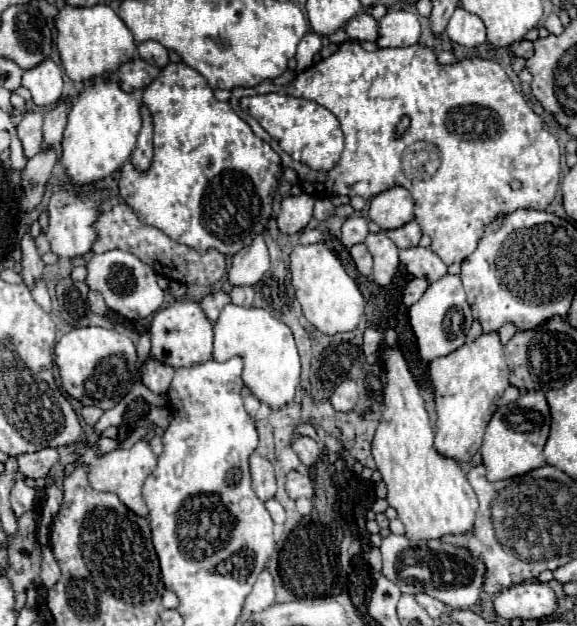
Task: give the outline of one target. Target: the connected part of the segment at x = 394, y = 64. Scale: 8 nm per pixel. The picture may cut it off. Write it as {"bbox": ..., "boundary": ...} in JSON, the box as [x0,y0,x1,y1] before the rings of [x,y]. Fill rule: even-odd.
{"bbox":[230,42,560,266],"boundary":[[[344,42],[340,44],[338,52],[300,72],[288,86],[274,86],[270,80],[266,80],[256,88],[234,88],[230,106],[242,120],[250,124],[254,134],[266,140],[280,154],[284,166],[290,166],[298,172],[302,190],[316,198],[320,198],[320,194],[340,194],[348,198],[362,196],[368,200],[390,186],[406,188],[416,204],[416,222],[420,224],[422,232],[432,238],[430,248],[448,266],[468,258],[482,240],[484,228],[490,226],[490,222],[494,222],[498,216],[512,214],[518,208],[546,210],[560,184],[560,148],[556,138],[550,132],[544,132],[540,116],[536,116],[526,104],[524,96],[514,88],[504,68],[498,62],[486,58],[466,58],[456,64],[442,66],[436,60],[436,50],[422,44],[366,52],[358,42]],[[270,92],[314,100],[338,118],[344,132],[344,150],[338,164],[326,174],[326,182],[324,174],[310,170],[302,162],[290,160],[290,156],[282,152],[278,144],[274,144],[274,138],[262,130],[262,126],[252,116],[240,110],[240,98]],[[402,116],[410,116],[410,126],[406,132],[396,136],[396,126]],[[512,180],[520,180],[522,188],[512,190]]]}

